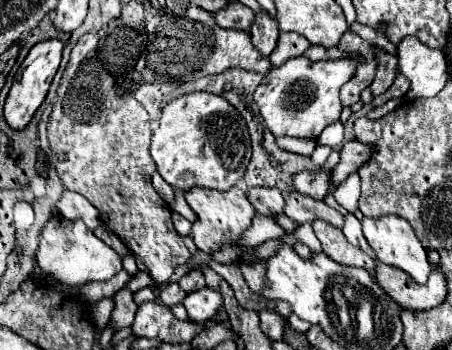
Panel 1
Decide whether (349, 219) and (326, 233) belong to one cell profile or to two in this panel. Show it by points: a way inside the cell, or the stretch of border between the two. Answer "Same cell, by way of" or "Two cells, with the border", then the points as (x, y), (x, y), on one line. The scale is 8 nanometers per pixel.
Two cells, with the border (341, 228), (350, 244), (359, 246), (376, 260)

